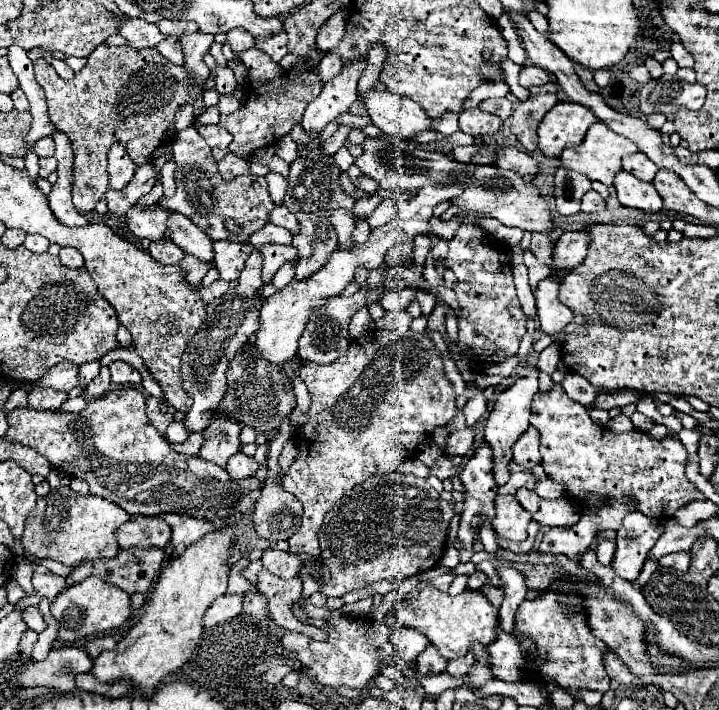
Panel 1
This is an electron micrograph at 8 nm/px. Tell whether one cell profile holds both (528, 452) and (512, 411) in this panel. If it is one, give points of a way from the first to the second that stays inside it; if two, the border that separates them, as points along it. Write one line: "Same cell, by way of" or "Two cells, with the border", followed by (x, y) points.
Two cells, with the border (513, 461), (512, 448), (518, 441), (518, 438), (531, 425)

